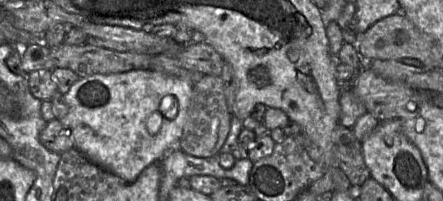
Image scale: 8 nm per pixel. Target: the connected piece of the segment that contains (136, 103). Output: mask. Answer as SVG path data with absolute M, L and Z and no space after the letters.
M149 69L89 75L76 81L64 94L68 114L59 120L70 131L75 149L132 183L147 167L177 148L193 86L189 80Z

